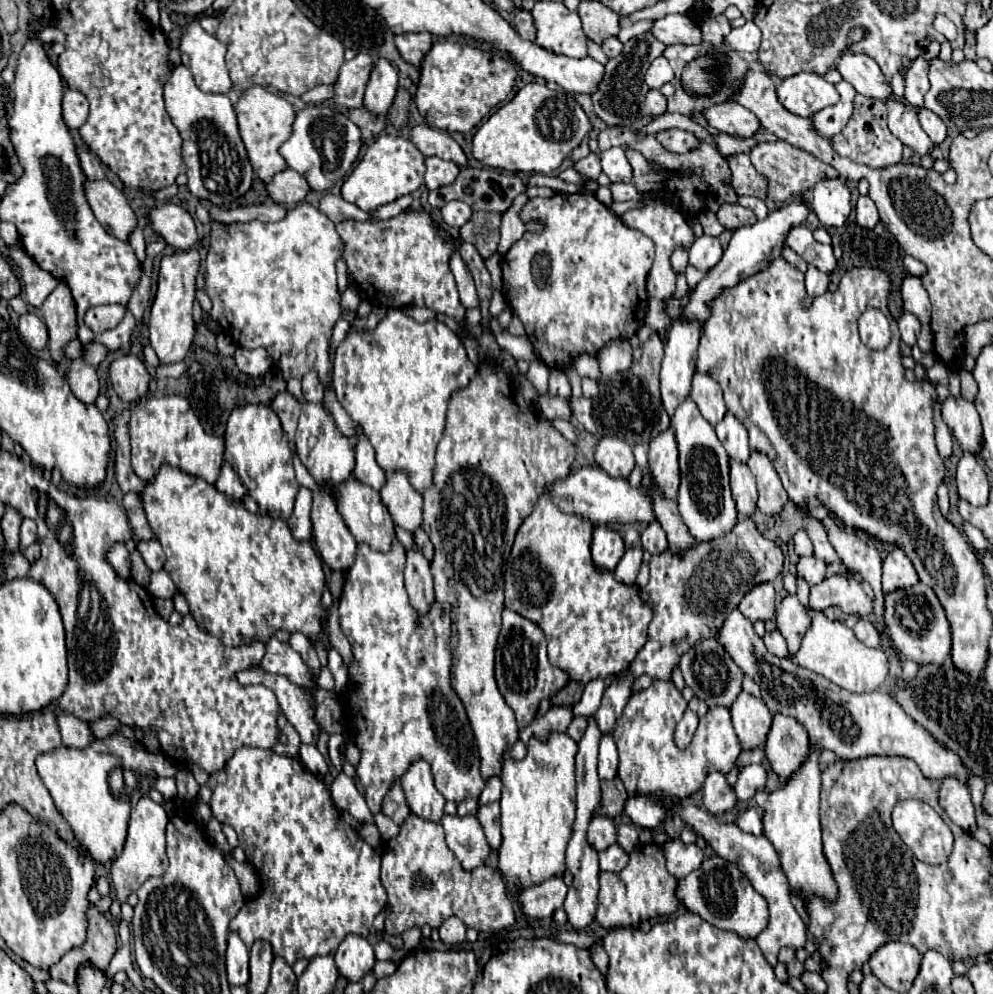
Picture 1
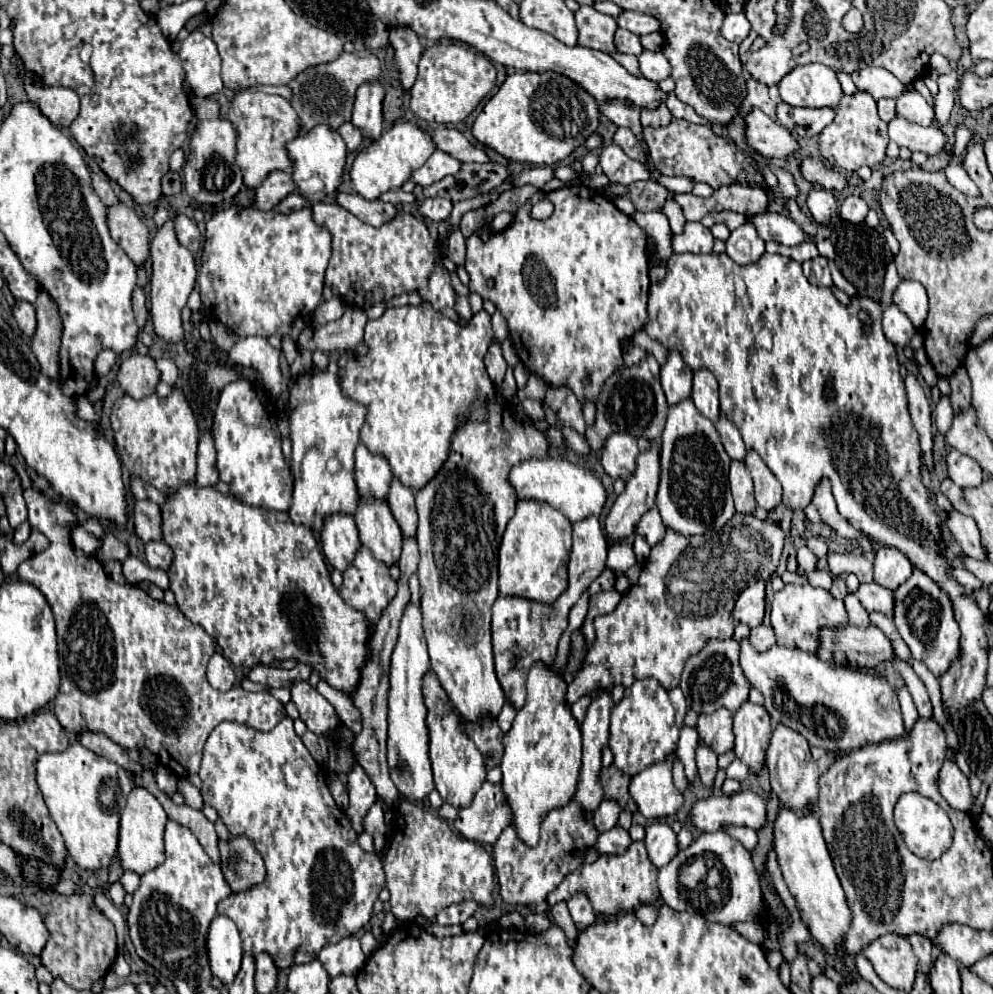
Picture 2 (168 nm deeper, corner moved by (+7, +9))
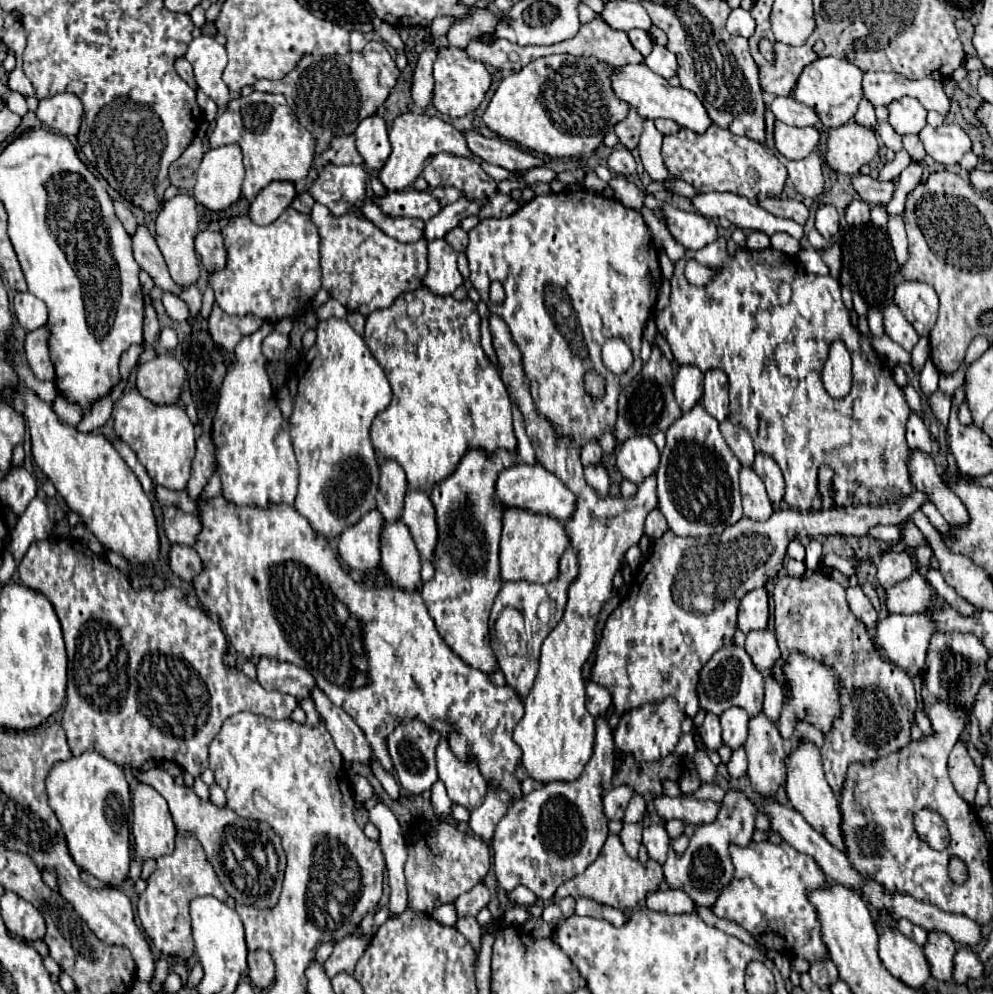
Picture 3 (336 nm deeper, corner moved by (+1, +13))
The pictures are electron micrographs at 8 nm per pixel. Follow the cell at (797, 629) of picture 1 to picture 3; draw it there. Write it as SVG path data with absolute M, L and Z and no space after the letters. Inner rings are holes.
M815 571L811 577L793 579L793 577L781 577L773 591L775 599L775 637L781 647L781 657L773 665L773 677L785 685L787 697L789 687L785 681L785 663L787 657L793 651L803 653L809 659L815 659L827 667L831 667L839 679L839 705L841 713L833 721L829 733L825 733L825 743L821 747L821 759L823 759L823 771L825 777L837 797L841 797L843 781L847 777L847 767L851 763L869 763L881 757L887 757L891 753L897 753L911 741L911 727L915 723L915 711L917 711L917 695L911 677L899 669L895 663L887 661L881 651L871 641L871 633L867 627L851 613L847 601L845 601L845 589L833 581L829 575L823 575L821 571Z

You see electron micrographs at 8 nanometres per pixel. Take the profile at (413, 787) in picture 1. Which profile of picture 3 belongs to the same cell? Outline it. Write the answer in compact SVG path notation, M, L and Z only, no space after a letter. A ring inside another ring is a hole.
M411 719L401 723L387 739L389 743L389 755L393 759L393 767L397 773L397 779L403 789L407 789L413 795L421 795L423 791L429 791L431 785L437 781L437 767L435 767L435 749L441 735L433 731L429 725L423 725L419 719Z

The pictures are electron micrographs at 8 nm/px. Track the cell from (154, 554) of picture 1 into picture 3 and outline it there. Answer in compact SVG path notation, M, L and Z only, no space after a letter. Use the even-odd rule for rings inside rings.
M173 545L171 547L169 565L171 565L173 573L179 575L187 583L191 583L203 571L201 557L197 555L197 551L193 547L187 547L187 545Z

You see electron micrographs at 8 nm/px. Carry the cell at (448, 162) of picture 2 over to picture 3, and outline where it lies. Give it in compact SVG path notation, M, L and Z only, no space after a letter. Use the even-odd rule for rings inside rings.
M439 153L435 155L425 171L423 171L423 177L425 181L429 183L431 189L435 187L455 187L459 189L467 199L477 199L481 201L481 209L479 209L479 219L487 219L487 217L509 217L511 213L515 213L521 205L511 197L511 195L505 195L505 193L499 193L497 189L497 183L481 169L479 163L475 163L473 159L467 159L467 157L455 157L455 155L449 155L449 153Z

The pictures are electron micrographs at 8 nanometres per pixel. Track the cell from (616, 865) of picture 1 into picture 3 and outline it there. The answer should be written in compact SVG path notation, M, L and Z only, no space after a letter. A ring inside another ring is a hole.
M625 823L623 831L619 833L619 837L621 837L623 845L625 845L625 851L633 859L637 859L637 851L639 851L639 845L641 845L641 831L643 831L641 825L637 825L637 823Z

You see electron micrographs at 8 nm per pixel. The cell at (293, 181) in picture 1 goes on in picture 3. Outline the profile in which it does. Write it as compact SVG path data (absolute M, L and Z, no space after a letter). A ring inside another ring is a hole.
M273 181L269 183L251 203L249 217L255 225L269 225L275 221L295 199L297 191L293 183L287 181Z

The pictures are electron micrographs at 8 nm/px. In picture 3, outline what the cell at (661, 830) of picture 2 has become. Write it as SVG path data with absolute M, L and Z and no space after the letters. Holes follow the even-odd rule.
M651 823L649 827L643 829L643 845L649 853L649 859L657 863L665 863L667 853L669 853L669 835L665 831L663 823Z

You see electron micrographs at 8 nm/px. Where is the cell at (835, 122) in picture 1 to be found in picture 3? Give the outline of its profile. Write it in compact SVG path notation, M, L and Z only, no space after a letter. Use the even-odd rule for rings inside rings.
M775 97L769 109L777 121L793 127L813 127L819 121L813 109L797 103L793 97Z

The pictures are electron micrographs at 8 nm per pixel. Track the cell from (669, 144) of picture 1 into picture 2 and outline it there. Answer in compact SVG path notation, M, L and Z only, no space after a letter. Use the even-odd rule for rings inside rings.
M673 119L667 127L645 127L643 129L643 137L645 137L645 141L647 141L647 145L649 145L649 153L651 153L651 157L653 157L653 161L655 161L655 165L657 165L657 169L663 173L663 175L687 175L687 177L691 177L693 181L701 181L701 183L707 183L707 185L711 185L713 189L717 189L717 187L721 187L721 185L729 185L729 183L743 183L743 185L747 185L749 181L755 181L755 183L761 183L763 187L765 187L765 183L763 183L763 177L757 173L757 169L753 167L753 157L749 155L749 153L745 153L741 147L737 147L731 139L727 139L727 137L717 137L709 127L705 127L705 125L695 125L695 123L689 123L689 121L685 121L685 119Z

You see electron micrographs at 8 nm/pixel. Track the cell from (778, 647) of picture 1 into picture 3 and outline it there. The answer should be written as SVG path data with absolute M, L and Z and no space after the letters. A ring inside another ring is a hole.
M751 631L747 635L747 643L745 643L745 651L749 653L753 665L767 675L769 669L773 667L773 663L779 659L779 645L777 645L777 637L771 631Z

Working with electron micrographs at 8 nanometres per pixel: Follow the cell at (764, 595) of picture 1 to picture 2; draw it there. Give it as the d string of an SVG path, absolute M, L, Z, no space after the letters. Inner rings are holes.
M755 581L739 595L733 609L733 617L735 621L747 623L749 627L757 627L763 623L763 615L765 615L765 581Z

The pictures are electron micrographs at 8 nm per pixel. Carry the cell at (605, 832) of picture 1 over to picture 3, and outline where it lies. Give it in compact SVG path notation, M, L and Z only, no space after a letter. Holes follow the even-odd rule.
M621 785L621 787L613 787L607 797L603 799L603 807L605 807L605 815L609 819L623 819L623 813L629 805L633 797L633 789L627 787L627 785Z

